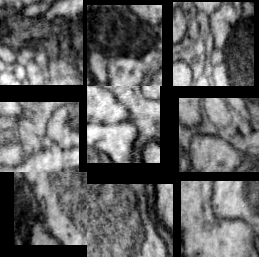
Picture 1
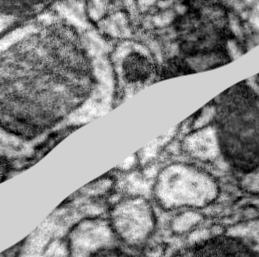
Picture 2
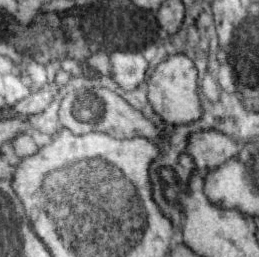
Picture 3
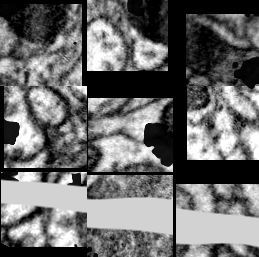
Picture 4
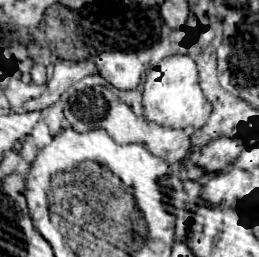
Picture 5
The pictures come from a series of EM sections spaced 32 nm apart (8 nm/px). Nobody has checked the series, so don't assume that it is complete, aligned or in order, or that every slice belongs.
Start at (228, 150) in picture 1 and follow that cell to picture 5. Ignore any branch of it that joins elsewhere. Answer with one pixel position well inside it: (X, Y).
(217, 155)

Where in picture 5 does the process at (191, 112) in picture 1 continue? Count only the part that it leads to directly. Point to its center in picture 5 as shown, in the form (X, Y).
(173, 94)

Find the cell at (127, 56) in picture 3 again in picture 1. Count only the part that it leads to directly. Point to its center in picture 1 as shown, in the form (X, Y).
(127, 73)

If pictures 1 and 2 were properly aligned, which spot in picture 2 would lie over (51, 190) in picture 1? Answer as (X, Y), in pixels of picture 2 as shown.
(43, 27)

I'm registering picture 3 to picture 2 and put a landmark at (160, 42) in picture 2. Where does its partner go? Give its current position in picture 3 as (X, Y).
(62, 79)

